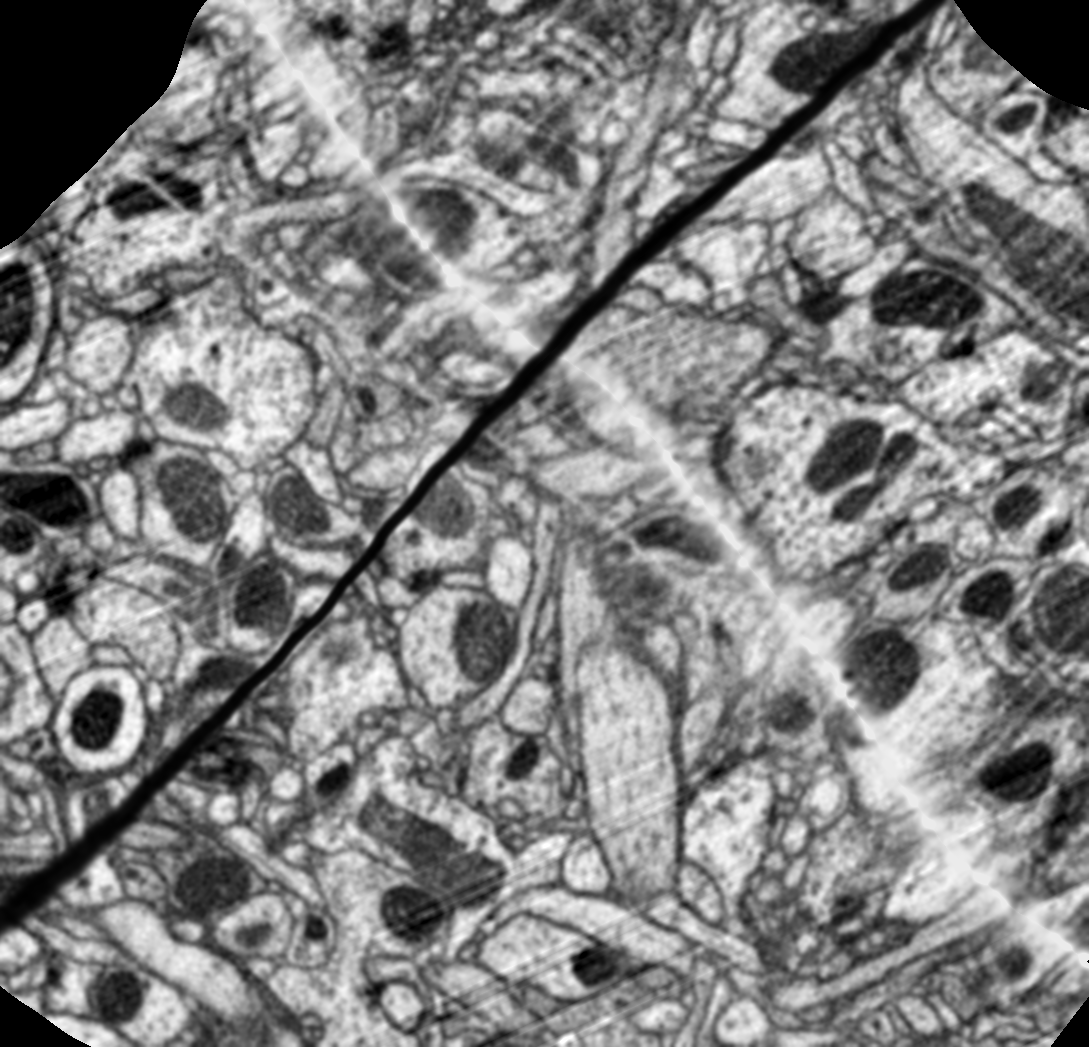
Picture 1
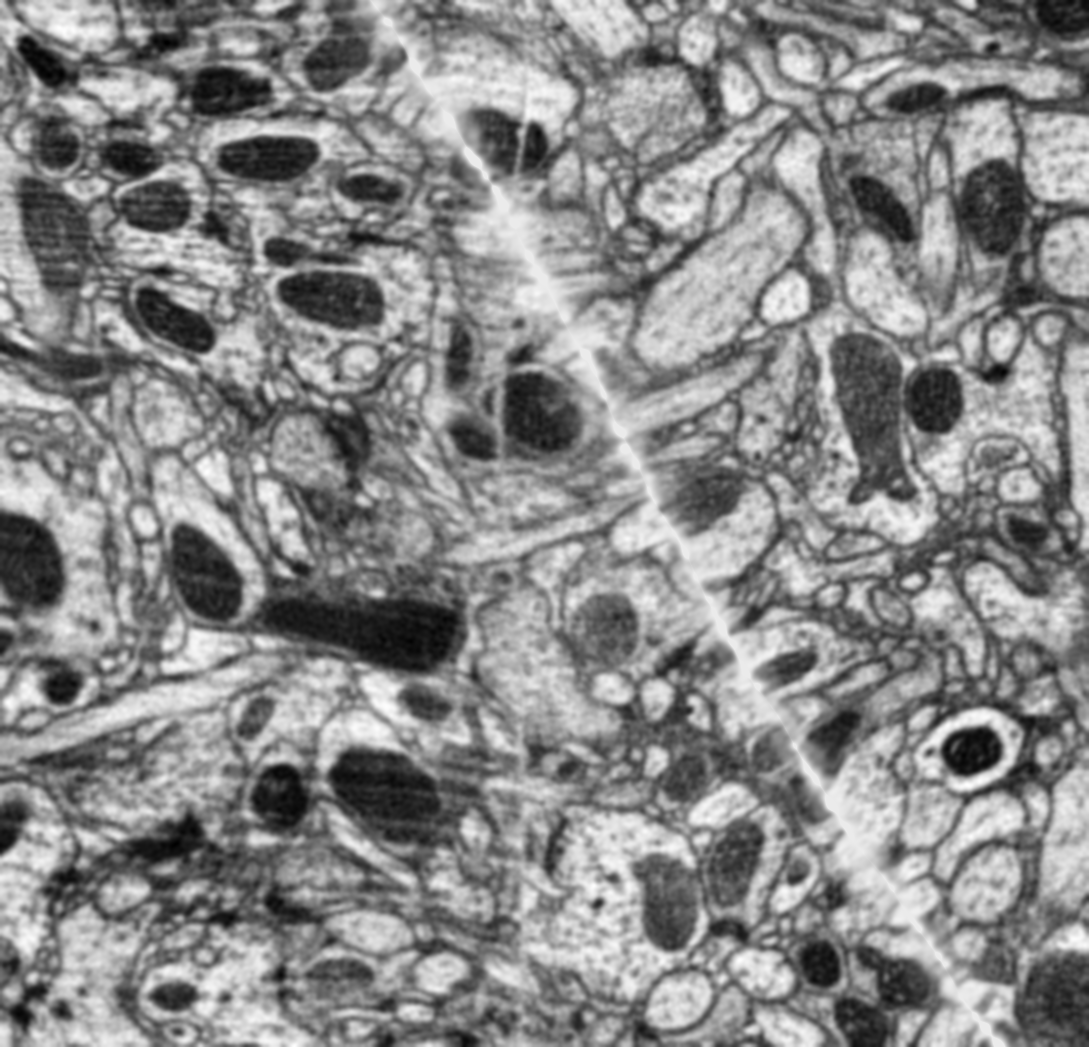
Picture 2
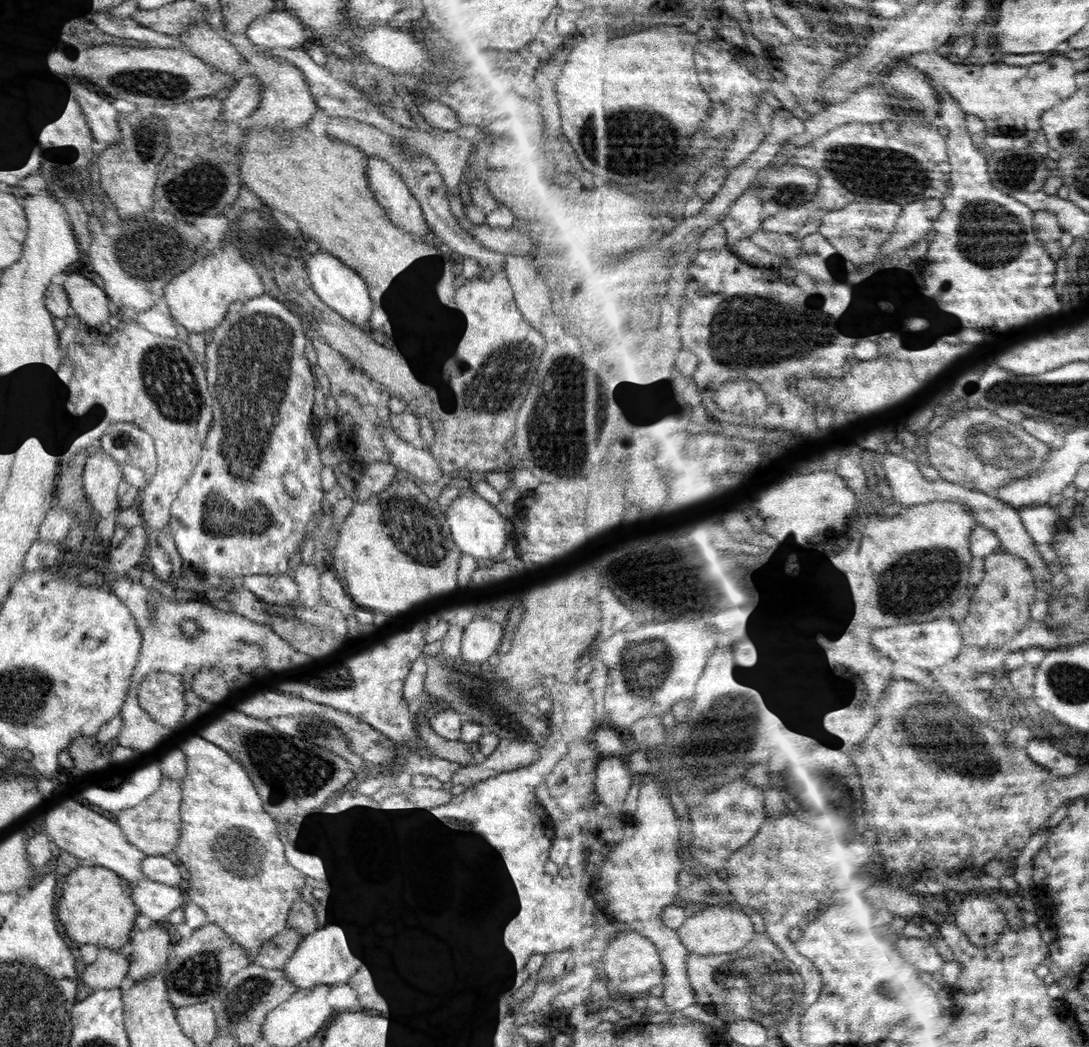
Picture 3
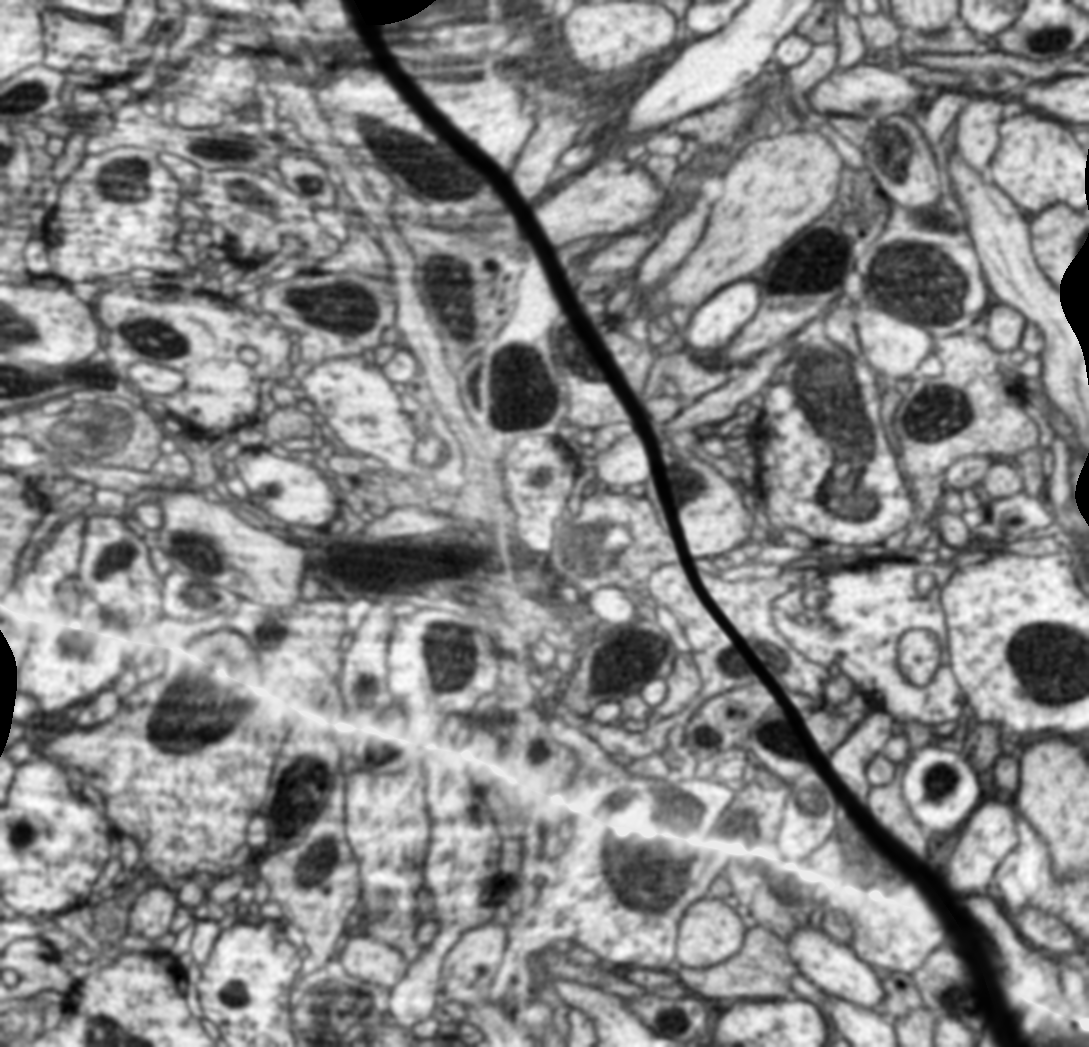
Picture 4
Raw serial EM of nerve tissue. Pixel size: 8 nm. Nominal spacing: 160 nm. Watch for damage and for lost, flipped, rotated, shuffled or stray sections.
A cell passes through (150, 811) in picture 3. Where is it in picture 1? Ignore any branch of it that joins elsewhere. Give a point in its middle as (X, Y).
(58, 653)

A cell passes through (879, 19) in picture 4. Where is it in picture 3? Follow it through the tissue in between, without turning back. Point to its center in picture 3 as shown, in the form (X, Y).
(174, 19)

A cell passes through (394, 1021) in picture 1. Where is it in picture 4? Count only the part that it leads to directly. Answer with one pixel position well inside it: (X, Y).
(1007, 324)

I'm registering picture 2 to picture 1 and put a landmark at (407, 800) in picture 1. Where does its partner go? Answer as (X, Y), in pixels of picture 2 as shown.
(853, 465)

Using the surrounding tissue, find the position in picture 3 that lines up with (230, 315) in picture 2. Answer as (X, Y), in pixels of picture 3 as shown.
(911, 376)

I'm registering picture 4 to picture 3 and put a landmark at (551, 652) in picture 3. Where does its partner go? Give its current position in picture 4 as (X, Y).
(536, 631)

